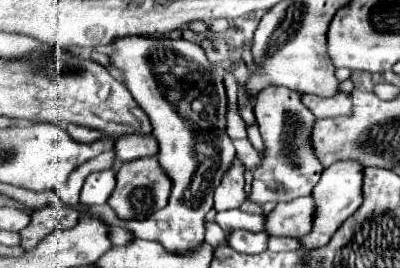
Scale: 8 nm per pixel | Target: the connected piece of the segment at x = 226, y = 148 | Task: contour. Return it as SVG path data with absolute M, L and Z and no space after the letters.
M131 36L131 38L121 38L115 40L117 52L113 54L113 66L117 66L125 74L127 88L139 108L149 116L153 134L159 142L159 164L163 170L169 174L173 180L173 192L169 198L169 204L163 210L157 210L151 218L147 220L121 220L115 216L115 212L105 204L105 206L89 206L93 212L105 216L105 220L113 226L121 226L125 230L131 230L137 238L143 240L155 240L163 244L167 250L173 252L187 252L203 242L203 222L205 214L213 208L213 188L219 186L223 172L231 166L235 158L235 146L225 134L225 88L223 88L223 74L207 60L205 52L201 46L195 42L183 40L183 38L167 38L167 36Z

